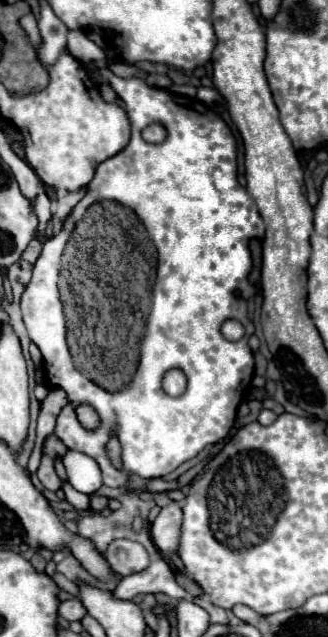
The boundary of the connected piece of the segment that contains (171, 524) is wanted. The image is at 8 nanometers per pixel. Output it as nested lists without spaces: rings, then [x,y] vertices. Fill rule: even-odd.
[[[171,501],[171,505],[161,507],[157,519],[151,523],[151,537],[157,549],[163,555],[175,553],[179,545],[179,533],[181,533],[181,521],[183,521],[183,511],[181,503]]]

